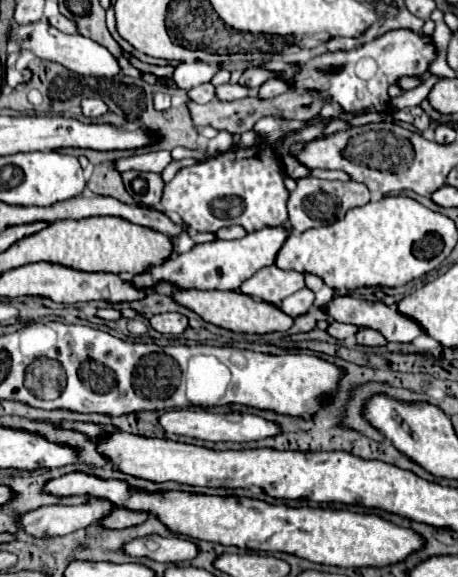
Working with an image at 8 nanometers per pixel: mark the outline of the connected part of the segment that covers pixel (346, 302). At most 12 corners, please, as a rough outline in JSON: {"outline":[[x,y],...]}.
{"outline":[[335,297],[323,305],[335,321],[369,327],[409,343],[423,329],[379,301]]}

